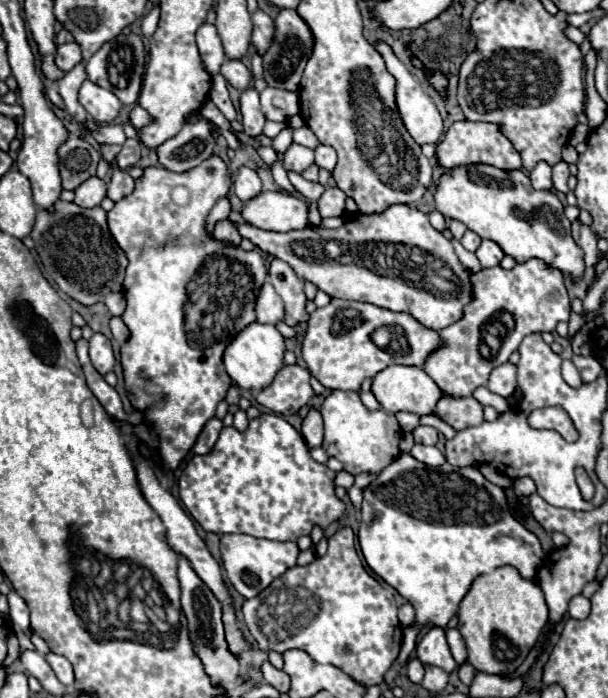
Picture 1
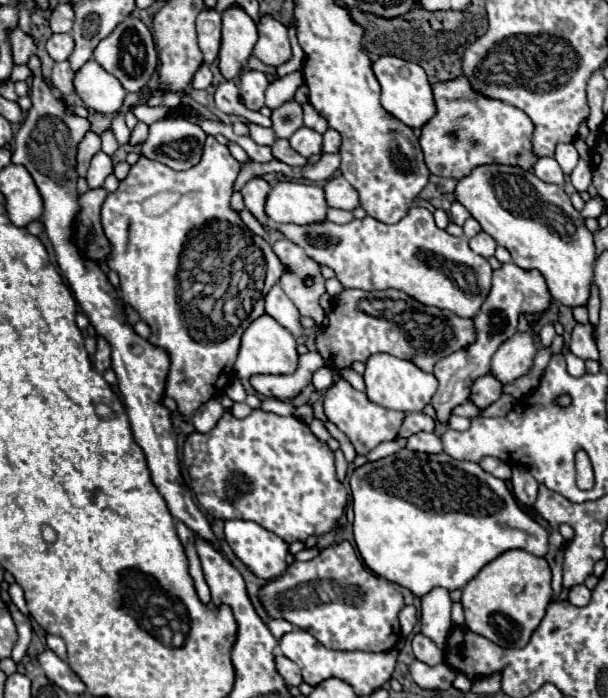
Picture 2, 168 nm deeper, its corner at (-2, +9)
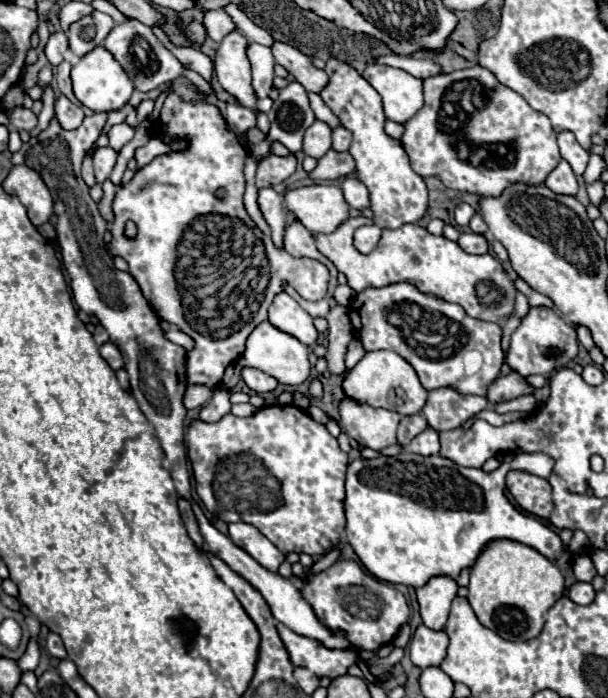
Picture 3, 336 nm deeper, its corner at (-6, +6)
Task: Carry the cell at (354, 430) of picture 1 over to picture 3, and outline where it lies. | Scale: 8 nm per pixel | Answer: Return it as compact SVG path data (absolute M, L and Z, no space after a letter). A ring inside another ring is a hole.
M343 398L339 404L339 424L341 428L361 446L383 450L397 442L397 424L401 416L385 410L361 406L349 398Z

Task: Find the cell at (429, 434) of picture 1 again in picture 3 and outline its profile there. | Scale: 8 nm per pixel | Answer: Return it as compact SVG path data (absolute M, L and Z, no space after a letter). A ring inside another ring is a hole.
M413 414L413 416L403 416L399 422L399 430L397 430L397 440L401 444L409 444L417 434L421 434L427 428L427 420L423 418L423 414Z

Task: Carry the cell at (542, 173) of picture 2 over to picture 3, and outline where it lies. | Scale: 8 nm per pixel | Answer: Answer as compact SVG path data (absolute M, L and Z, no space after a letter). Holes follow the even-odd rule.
M561 160L559 166L547 176L545 180L545 186L549 190L553 190L555 194L569 194L569 196L575 196L577 194L577 178L569 166L569 162Z

